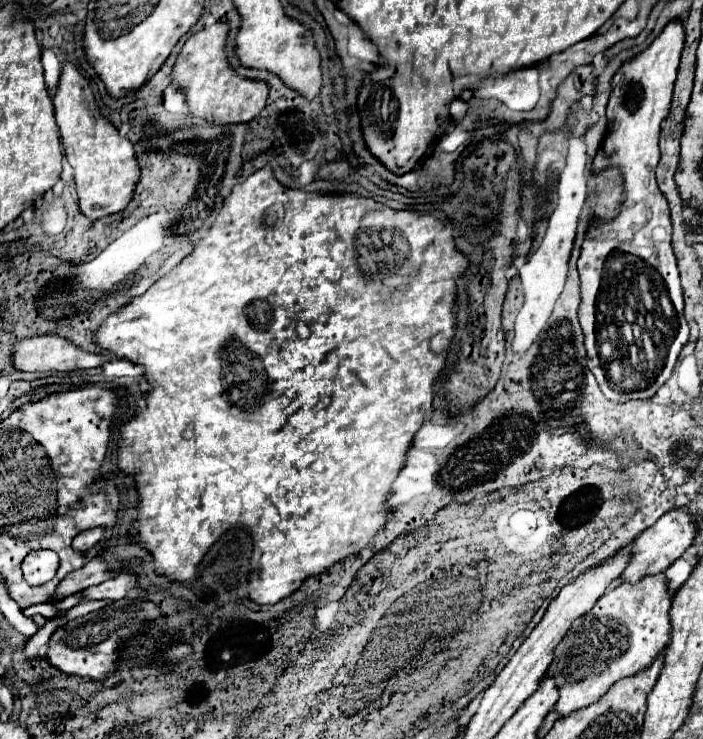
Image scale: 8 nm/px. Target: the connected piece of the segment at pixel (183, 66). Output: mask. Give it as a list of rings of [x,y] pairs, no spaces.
[[[214,23],[198,33],[194,33],[184,43],[184,47],[174,63],[170,81],[172,81],[172,85],[176,85],[178,89],[184,91],[192,117],[202,119],[206,123],[216,123],[216,125],[250,123],[264,109],[266,99],[268,99],[268,87],[262,81],[242,79],[234,73],[234,69],[230,67],[230,63],[224,55],[226,37],[228,37],[226,23]]]

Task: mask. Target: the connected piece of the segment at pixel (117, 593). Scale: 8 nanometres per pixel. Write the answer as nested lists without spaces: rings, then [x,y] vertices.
[[[118,573],[116,577],[100,583],[100,585],[94,585],[94,587],[88,587],[84,589],[82,593],[82,599],[122,599],[128,595],[128,591],[136,587],[136,577],[134,575],[128,575],[128,573]]]

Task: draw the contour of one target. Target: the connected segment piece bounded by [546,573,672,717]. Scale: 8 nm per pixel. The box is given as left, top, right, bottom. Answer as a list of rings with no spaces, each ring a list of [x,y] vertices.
[[[658,573],[652,577],[644,577],[636,585],[620,583],[604,597],[600,597],[600,601],[596,601],[596,605],[584,617],[578,617],[560,641],[560,645],[554,649],[554,661],[546,671],[546,675],[556,681],[556,687],[560,691],[560,699],[554,705],[554,711],[560,717],[566,717],[576,709],[596,703],[604,695],[604,691],[612,687],[612,683],[644,671],[670,643],[670,601],[672,599],[666,587],[666,579],[662,573]]]

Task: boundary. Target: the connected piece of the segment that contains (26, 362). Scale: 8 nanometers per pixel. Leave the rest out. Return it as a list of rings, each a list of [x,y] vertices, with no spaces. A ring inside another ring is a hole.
[[[40,335],[28,337],[12,347],[12,365],[18,371],[76,371],[100,367],[100,361],[106,361],[104,355],[84,353],[80,347],[70,343],[64,337]]]

